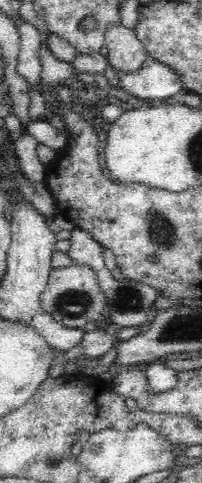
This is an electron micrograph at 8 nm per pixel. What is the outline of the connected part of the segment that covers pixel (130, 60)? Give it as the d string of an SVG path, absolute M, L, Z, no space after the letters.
M121 23L105 30L105 46L109 49L109 64L117 72L137 72L148 58L137 33Z

